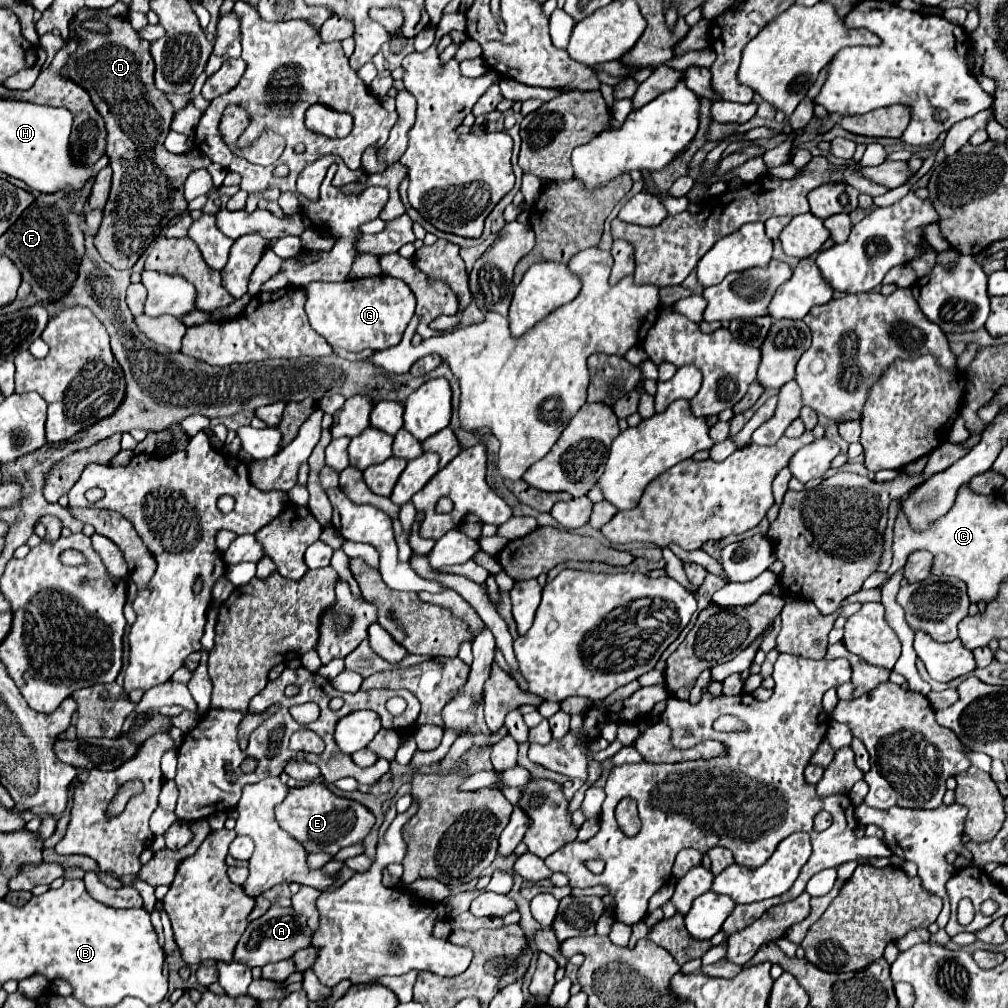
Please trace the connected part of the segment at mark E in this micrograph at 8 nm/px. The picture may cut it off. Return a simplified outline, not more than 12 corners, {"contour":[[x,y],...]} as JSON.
{"contour":[[321,781],[275,807],[307,853],[335,855],[375,823],[365,805]]}

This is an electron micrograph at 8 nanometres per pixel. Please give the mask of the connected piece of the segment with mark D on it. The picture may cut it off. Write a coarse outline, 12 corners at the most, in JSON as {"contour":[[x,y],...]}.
{"contour":[[99,15],[63,75],[109,133],[95,247],[131,269],[187,213],[201,151],[165,151],[173,107],[149,41]]}

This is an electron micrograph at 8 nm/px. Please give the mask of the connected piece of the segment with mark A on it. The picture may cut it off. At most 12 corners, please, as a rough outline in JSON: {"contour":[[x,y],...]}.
{"contour":[[271,905],[233,961],[263,967],[311,945],[307,919]]}

